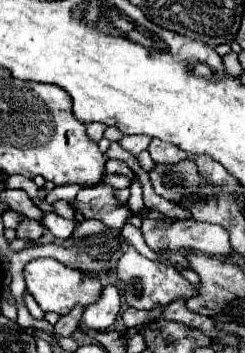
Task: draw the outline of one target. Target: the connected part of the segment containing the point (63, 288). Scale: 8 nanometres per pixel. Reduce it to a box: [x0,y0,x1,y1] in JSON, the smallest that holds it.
[24,257,104,315]

